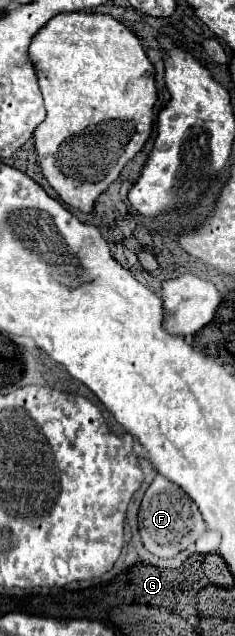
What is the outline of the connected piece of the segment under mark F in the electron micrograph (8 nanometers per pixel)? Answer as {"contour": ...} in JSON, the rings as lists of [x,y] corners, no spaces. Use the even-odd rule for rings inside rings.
{"contour":[[[155,476],[151,486],[147,488],[141,508],[139,508],[139,534],[143,540],[145,550],[149,550],[157,558],[173,558],[191,544],[207,530],[207,524],[195,506],[195,502],[173,482],[163,476]]]}

